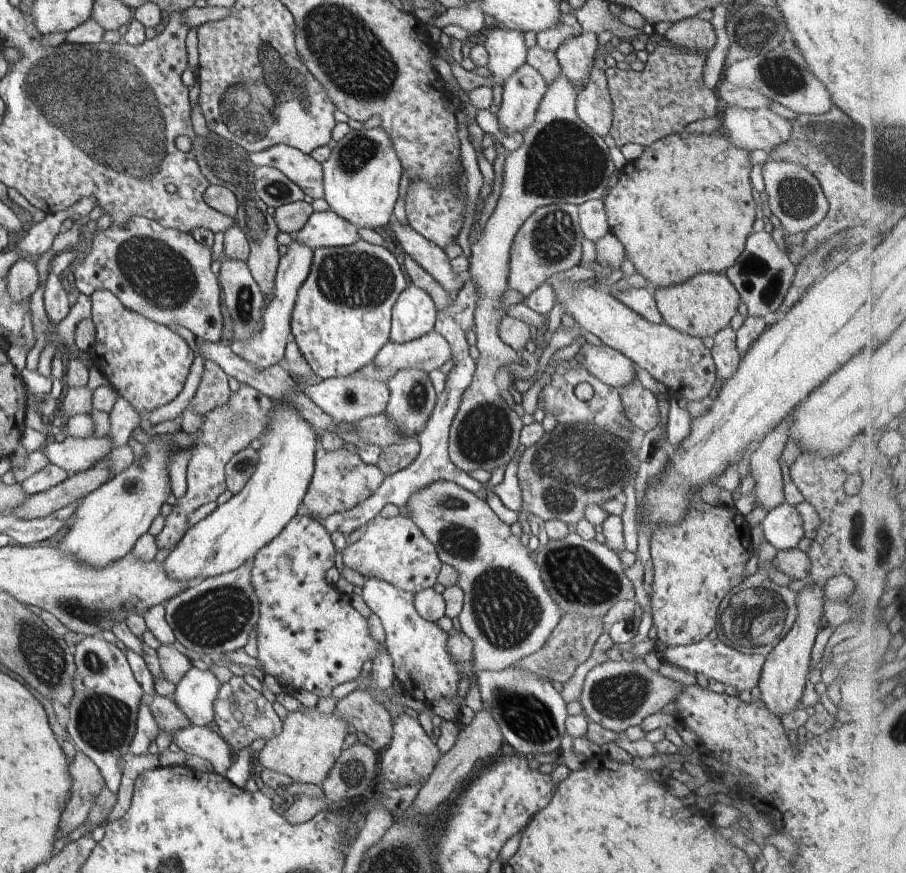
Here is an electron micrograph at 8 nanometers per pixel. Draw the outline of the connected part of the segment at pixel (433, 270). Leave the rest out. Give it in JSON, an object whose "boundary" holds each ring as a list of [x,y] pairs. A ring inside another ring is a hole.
{"boundary":[[[394,218],[390,222],[390,228],[406,255],[410,255],[425,268],[449,293],[454,290],[459,292],[466,277],[454,272],[443,248],[423,237],[410,225],[401,224]]]}

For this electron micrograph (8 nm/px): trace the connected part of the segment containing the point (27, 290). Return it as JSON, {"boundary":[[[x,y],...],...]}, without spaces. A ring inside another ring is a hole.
{"boundary":[[[30,258],[18,259],[7,272],[8,292],[21,303],[30,299],[38,288],[38,272]]]}

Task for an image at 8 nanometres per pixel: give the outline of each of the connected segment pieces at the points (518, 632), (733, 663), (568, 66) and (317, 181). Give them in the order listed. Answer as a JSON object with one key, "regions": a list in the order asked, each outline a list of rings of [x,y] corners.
{"regions":[[[[437,480],[414,491],[404,508],[422,534],[434,545],[441,562],[450,564],[459,573],[457,584],[462,587],[465,596],[459,621],[464,634],[470,637],[473,644],[475,673],[498,672],[538,652],[556,628],[560,618],[559,606],[544,586],[533,553],[520,543],[520,538],[512,534],[510,526],[490,509],[485,498],[455,482]]],[[[706,637],[700,642],[689,645],[680,645],[675,647],[660,647],[658,650],[662,661],[675,664],[688,673],[698,672],[704,674],[707,678],[714,678],[718,682],[725,684],[729,691],[741,692],[743,690],[752,690],[758,686],[763,669],[764,655],[760,653],[744,654],[738,652],[735,648],[726,646],[718,639],[710,640]]],[[[581,30],[576,36],[566,38],[557,50],[561,74],[572,83],[576,92],[580,92],[587,83],[598,48],[597,35]]],[[[274,145],[265,151],[250,154],[249,159],[254,166],[269,166],[278,169],[292,182],[295,182],[304,192],[316,198],[324,199],[323,168],[311,155],[286,146]]]]}

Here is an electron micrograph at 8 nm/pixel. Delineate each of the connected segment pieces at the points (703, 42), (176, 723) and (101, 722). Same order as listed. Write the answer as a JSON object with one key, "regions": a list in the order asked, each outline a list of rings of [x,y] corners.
{"regions":[[[[690,17],[674,23],[666,31],[665,36],[676,46],[697,50],[702,54],[712,50],[717,43],[713,24],[698,17]]],[[[157,694],[148,701],[148,706],[160,730],[175,732],[191,724],[174,702],[173,696],[165,697]]],[[[101,635],[86,636],[73,647],[73,657],[76,665],[75,693],[67,708],[69,718],[66,730],[73,738],[75,748],[96,764],[108,789],[117,793],[122,778],[120,759],[129,752],[137,727],[138,711],[145,700],[145,692],[133,675],[124,652],[114,643],[107,642]]]]}

